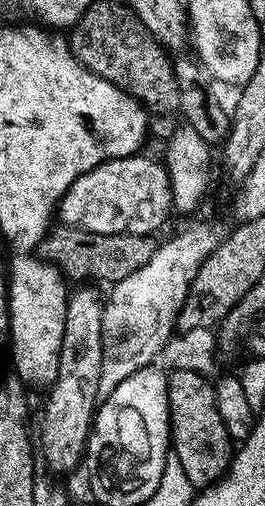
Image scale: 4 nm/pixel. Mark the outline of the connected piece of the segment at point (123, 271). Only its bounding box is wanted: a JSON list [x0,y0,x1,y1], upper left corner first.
[36,224,155,284]

